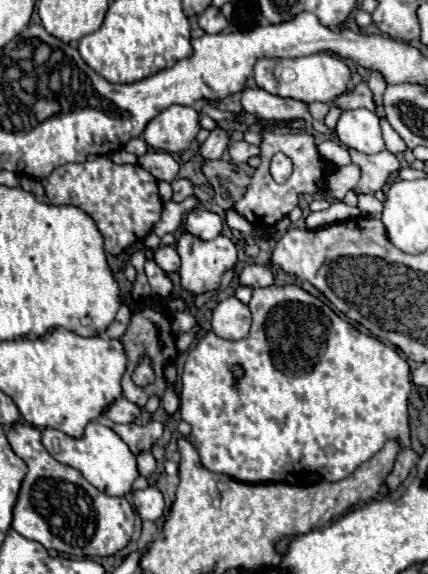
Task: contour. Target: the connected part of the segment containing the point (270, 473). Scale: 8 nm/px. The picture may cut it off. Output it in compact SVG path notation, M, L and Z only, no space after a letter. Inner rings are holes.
M268 286L268 288L256 288L250 300L250 312L252 312L252 328L248 338L238 340L238 342L228 342L224 338L216 338L214 332L206 332L198 344L188 352L188 360L184 364L182 370L182 390L180 390L180 414L182 420L186 420L192 426L192 434L190 434L190 444L200 452L202 464L210 470L210 472L218 472L218 474L226 474L230 478L236 478L240 482L286 482L286 484L298 484L298 486L308 486L314 482L336 482L342 480L346 476L350 476L360 464L364 464L366 460L370 460L388 440L398 438L402 448L410 446L410 428L408 428L408 398L412 392L412 382L410 382L410 368L408 362L390 346L382 344L380 340L356 330L352 324L348 324L344 318L340 318L338 314L334 316L334 312L322 304L318 298L310 296L306 290L302 290L300 286ZM312 326L324 326L322 334L318 336ZM290 334L294 334L294 344L290 346L290 350L280 350L282 342L290 338ZM232 364L242 364L244 368L244 376L238 380L238 384L234 384L232 378Z

